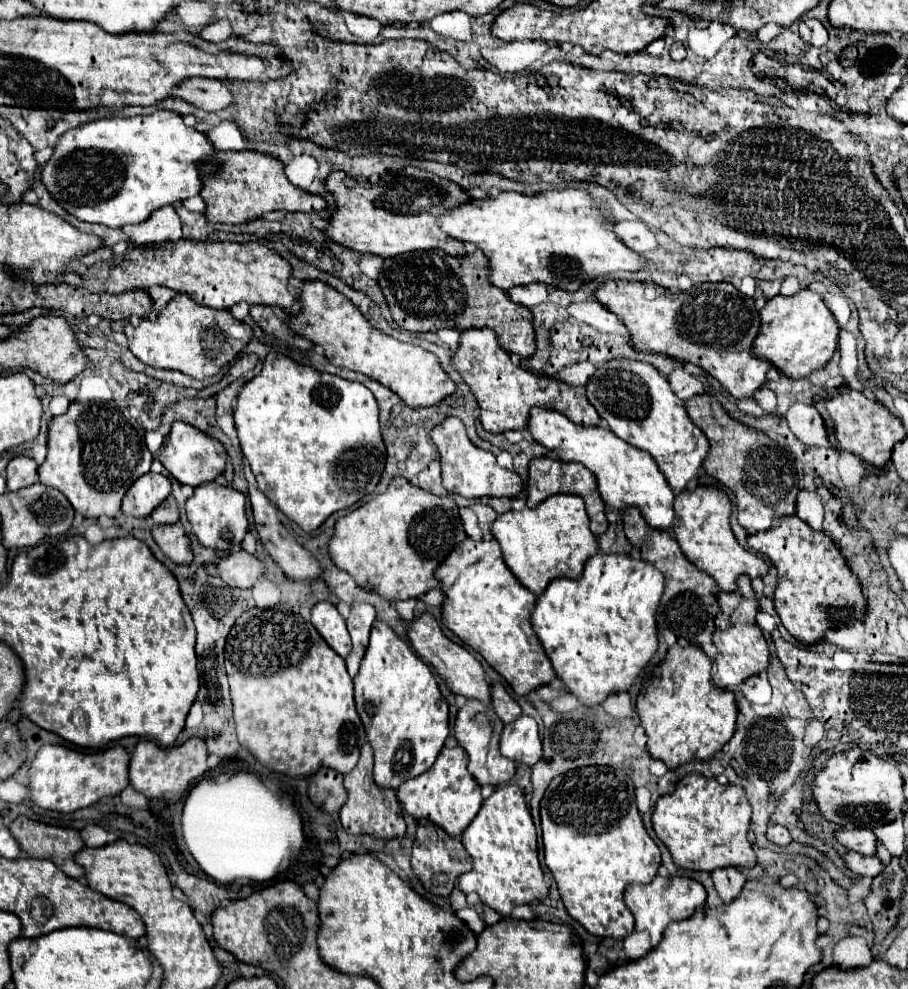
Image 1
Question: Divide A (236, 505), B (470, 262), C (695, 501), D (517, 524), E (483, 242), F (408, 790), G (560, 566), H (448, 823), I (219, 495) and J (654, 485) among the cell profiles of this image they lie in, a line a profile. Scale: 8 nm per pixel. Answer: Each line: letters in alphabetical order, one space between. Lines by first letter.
A I
B
C
D G
E
F H
J

